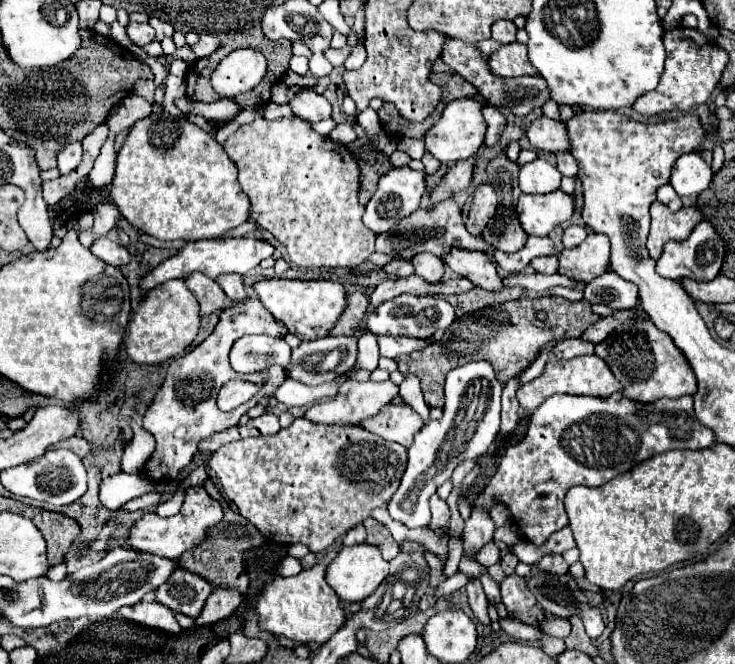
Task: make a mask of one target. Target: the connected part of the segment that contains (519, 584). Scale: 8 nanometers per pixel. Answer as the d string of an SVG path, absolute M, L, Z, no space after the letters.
M507 575L501 583L501 599L507 611L529 625L541 625L543 623L543 609L537 605L537 599L533 593L529 593L527 583L519 575Z

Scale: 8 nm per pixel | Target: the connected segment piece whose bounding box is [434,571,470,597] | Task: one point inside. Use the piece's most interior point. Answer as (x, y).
(459, 580)

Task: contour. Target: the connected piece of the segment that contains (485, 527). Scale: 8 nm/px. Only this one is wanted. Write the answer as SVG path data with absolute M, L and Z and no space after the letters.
M473 507L471 517L465 523L463 529L463 547L465 551L479 551L485 543L489 543L493 539L495 533L495 523L489 515L489 511L481 509L481 507Z

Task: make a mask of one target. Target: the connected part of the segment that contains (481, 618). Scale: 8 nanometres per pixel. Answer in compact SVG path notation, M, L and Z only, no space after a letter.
M475 577L475 579L465 587L465 591L467 591L467 595L469 595L469 607L471 607L473 615L477 617L477 621L479 621L481 625L489 627L489 625L491 625L491 619L489 619L489 615L487 615L489 601L487 601L487 597L485 597L485 593L483 593L483 587L481 587L479 579Z

